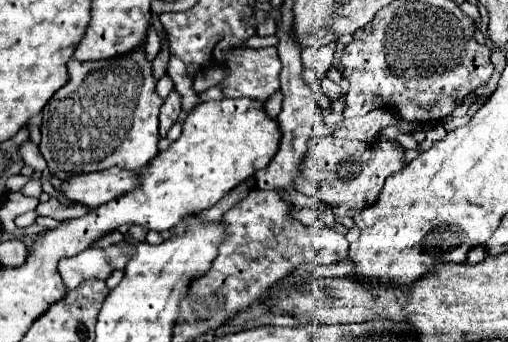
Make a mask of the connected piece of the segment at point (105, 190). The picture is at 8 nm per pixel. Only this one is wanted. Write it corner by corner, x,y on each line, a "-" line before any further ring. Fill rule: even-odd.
110,167
104,171
78,175
62,183
62,193
88,207
100,207
110,199
116,199
128,191
140,187
138,171
124,171
120,167

